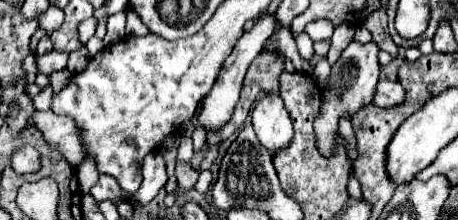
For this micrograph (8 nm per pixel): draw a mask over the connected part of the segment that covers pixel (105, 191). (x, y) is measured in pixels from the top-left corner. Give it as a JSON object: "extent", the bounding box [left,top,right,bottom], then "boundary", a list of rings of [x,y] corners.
{"extent":[91,174,123,202],"boundary":[[[101,174],[97,184],[91,188],[91,196],[101,202],[101,200],[111,200],[111,202],[117,202],[119,198],[123,198],[123,190],[119,188],[117,180],[113,180],[113,176],[105,176]]]}

